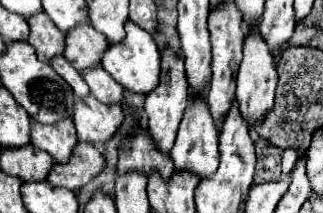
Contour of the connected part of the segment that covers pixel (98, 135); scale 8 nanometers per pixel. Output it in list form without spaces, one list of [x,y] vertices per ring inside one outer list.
[[[93,95],[75,97],[73,101],[73,123],[77,137],[89,143],[105,143],[113,137],[123,121],[123,111],[117,103],[101,103]]]

